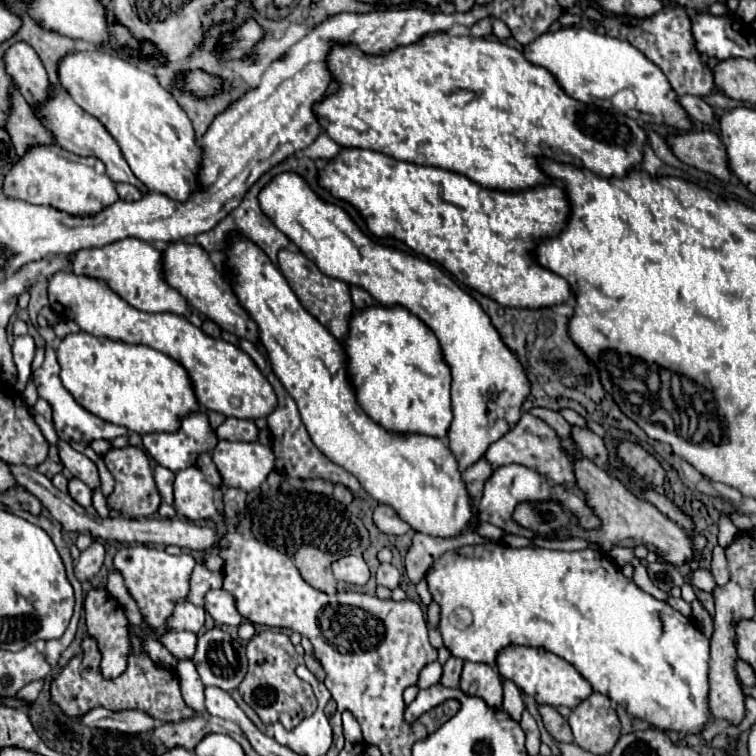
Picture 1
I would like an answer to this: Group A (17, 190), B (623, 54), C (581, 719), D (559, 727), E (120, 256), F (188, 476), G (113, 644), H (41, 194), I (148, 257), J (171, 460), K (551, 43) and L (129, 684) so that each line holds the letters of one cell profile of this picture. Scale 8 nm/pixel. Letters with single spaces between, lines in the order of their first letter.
A H
B K
C
D
E I
F
G
J
L

